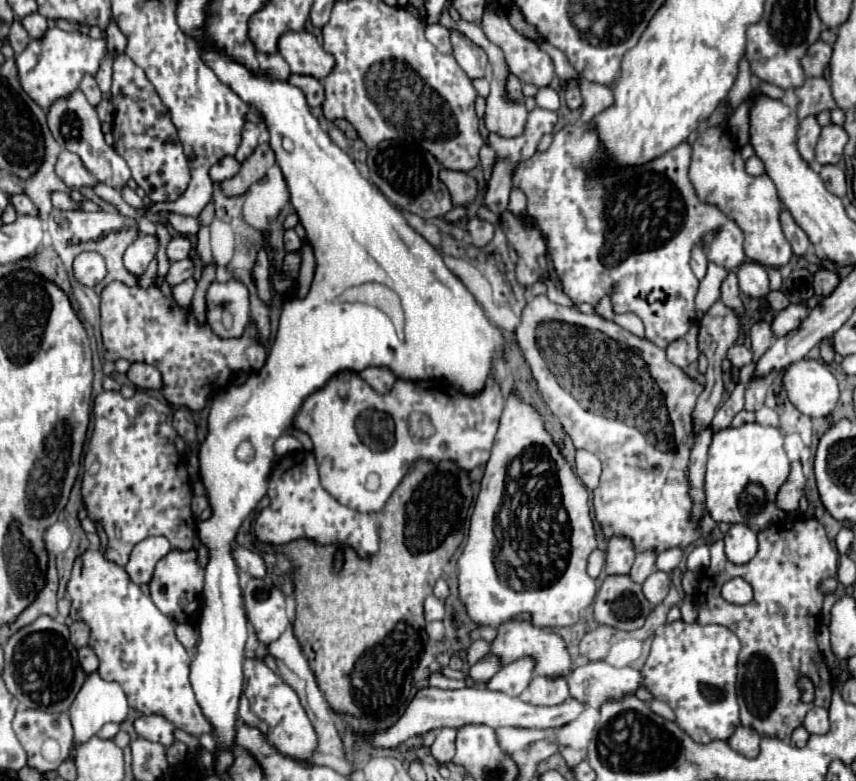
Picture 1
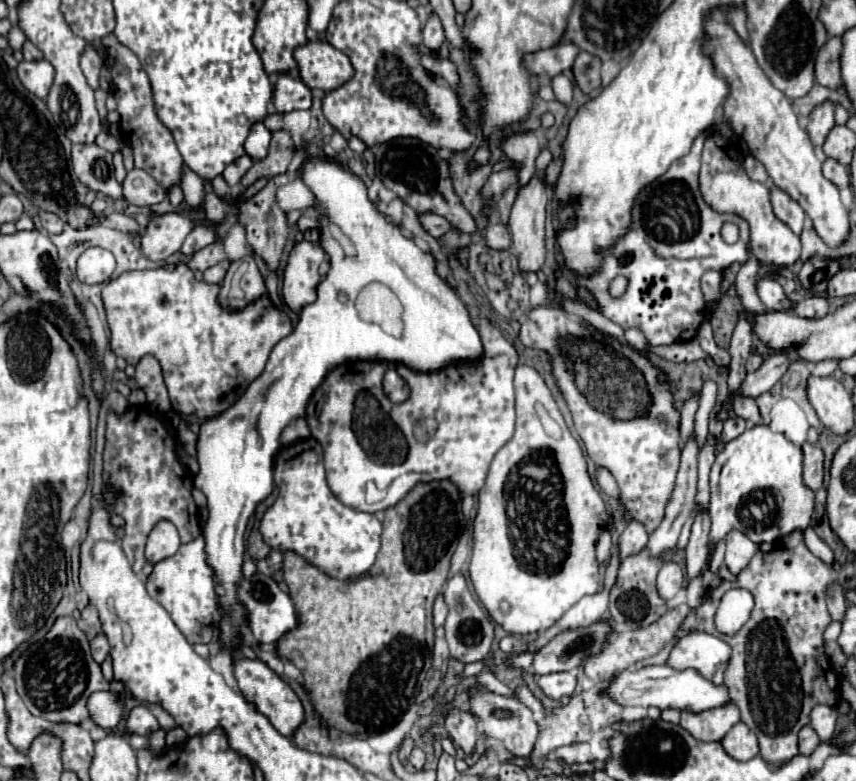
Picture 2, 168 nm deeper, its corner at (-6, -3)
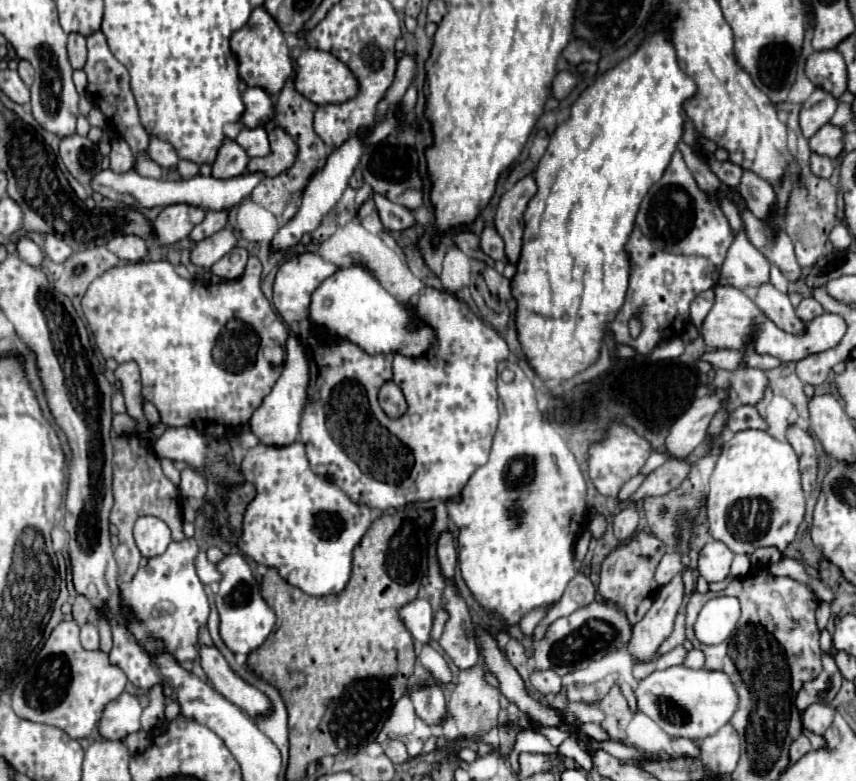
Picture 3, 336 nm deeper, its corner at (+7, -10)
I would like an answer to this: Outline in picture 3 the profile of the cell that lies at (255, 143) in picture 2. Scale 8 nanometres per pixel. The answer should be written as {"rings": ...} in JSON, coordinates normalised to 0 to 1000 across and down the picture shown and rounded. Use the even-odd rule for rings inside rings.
{"rings":[[[308,163],[283,165],[280,173],[276,175],[276,181],[287,191],[287,196],[292,201],[308,201],[315,193],[315,183],[313,183],[313,173],[311,173]]]}

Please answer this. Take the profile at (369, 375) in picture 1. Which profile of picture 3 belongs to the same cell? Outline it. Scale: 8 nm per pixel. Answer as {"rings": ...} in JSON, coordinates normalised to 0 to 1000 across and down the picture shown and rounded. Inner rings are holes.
{"rings":[[[460,488],[449,490],[449,496],[442,503],[442,511],[444,511],[444,521],[449,524],[449,529],[456,536],[470,534],[474,529],[474,524],[477,524],[474,511],[472,511],[472,503],[467,501],[467,496]]]}

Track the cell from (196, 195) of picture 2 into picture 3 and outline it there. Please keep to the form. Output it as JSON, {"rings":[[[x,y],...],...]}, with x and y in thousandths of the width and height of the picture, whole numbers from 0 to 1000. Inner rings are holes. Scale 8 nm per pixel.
{"rings":[[[175,173],[173,198],[175,198],[185,211],[189,211],[189,214],[194,214],[194,216],[206,214],[206,209],[208,209],[208,196],[206,196],[206,191],[203,191],[196,181],[189,181],[189,178],[180,175],[180,173]]]}

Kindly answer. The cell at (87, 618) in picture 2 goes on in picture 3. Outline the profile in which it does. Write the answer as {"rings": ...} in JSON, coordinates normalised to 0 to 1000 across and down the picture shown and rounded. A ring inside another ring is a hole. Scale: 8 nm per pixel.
{"rings":[[[91,762],[89,770],[86,770],[86,777],[84,777],[84,790],[91,800],[98,800],[103,795],[103,785],[107,782],[110,777],[105,775],[105,770],[98,764],[98,762]]]}

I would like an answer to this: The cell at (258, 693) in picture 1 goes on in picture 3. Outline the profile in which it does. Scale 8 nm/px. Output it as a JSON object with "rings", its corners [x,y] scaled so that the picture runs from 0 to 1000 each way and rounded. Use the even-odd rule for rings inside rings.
{"rings":[[[231,826],[231,839],[234,839],[234,851],[243,869],[250,875],[252,885],[262,890],[269,900],[280,905],[294,918],[306,918],[315,913],[315,898],[313,892],[301,885],[299,880],[285,875],[264,849],[264,844],[257,839],[252,828],[243,826]]]}

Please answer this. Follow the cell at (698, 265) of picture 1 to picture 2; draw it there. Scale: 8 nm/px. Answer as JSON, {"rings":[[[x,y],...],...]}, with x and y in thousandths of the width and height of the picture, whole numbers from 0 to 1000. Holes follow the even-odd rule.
{"rings":[[[826,346],[819,356],[819,371],[824,376],[824,387],[831,387],[831,384],[840,384],[842,379],[842,348],[838,346]]]}

